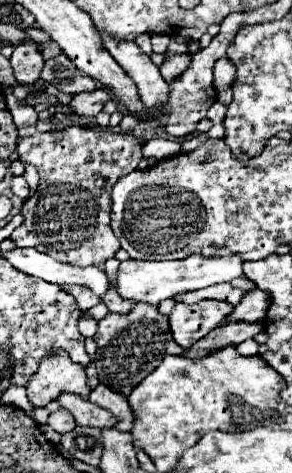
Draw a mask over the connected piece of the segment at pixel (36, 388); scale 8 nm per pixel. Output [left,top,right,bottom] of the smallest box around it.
[26,352,90,406]

